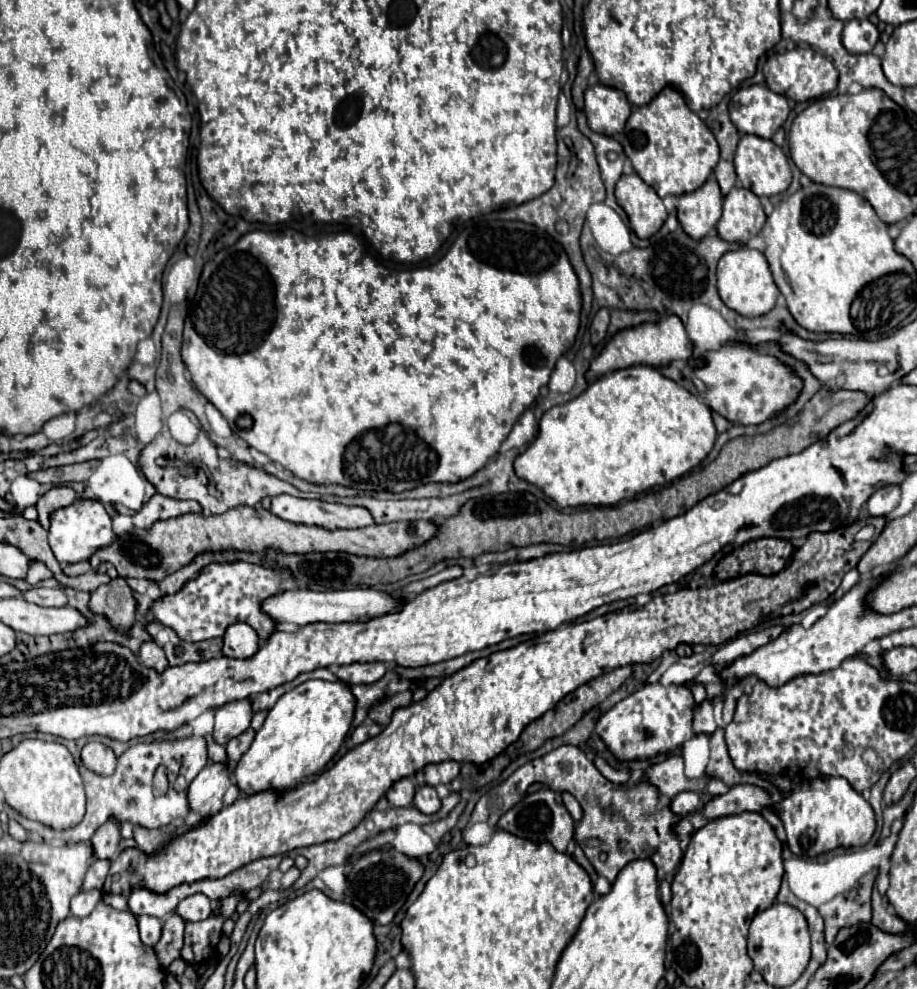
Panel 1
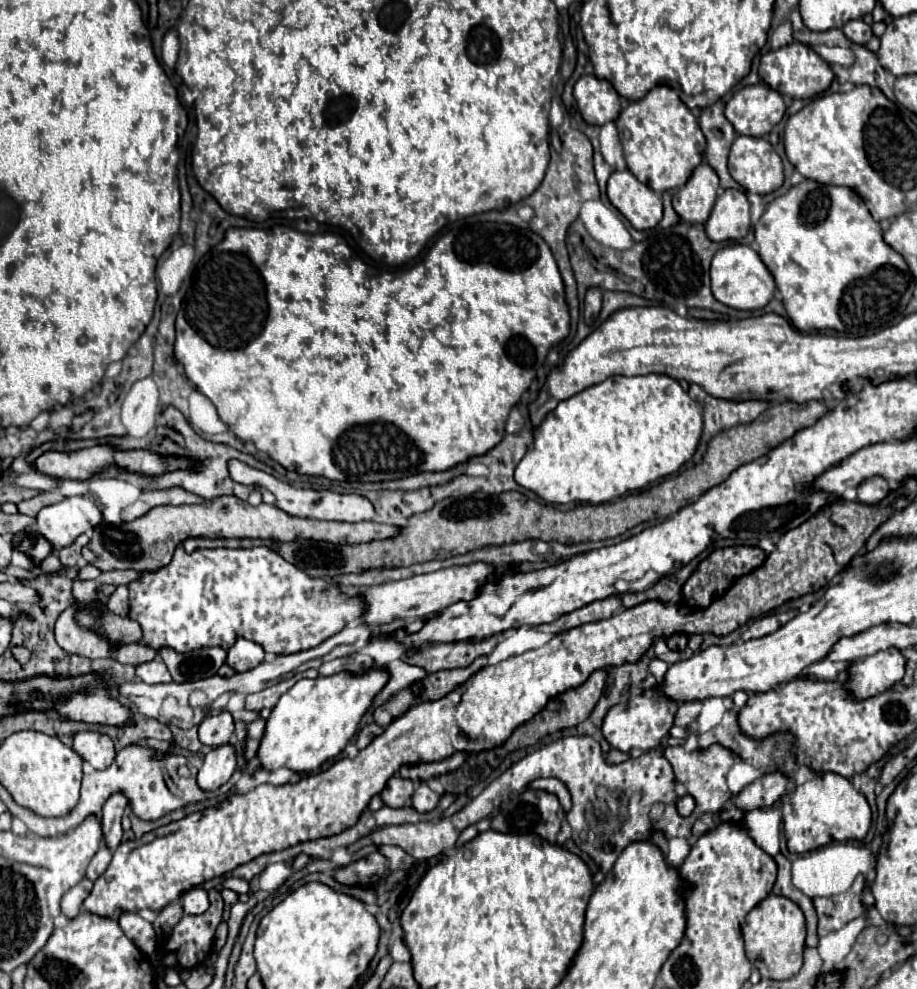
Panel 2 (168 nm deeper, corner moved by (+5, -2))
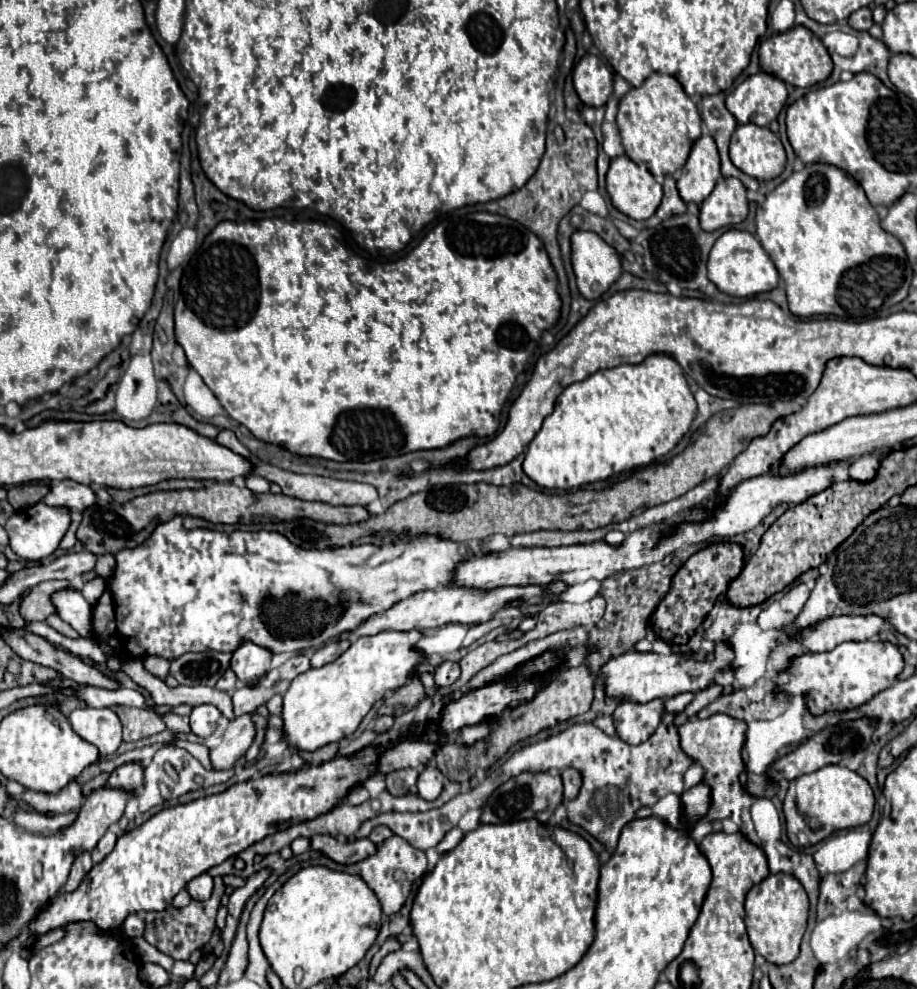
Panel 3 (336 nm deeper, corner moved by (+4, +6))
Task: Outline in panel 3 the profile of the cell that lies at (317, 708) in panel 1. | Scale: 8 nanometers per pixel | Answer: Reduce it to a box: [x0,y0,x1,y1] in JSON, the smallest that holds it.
[282,631,424,751]

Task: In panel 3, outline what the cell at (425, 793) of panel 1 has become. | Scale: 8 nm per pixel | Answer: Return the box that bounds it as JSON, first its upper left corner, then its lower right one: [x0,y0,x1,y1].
[418,765,444,801]

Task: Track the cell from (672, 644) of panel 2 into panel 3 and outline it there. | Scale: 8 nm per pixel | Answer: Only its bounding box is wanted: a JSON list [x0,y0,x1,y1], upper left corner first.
[652,543,744,645]

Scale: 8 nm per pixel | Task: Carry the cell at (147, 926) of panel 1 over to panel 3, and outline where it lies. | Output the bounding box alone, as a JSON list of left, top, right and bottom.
[122,913,146,939]

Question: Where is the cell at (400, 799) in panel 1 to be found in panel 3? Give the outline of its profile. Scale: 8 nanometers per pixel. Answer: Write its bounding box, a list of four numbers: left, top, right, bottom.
[386,769,418,797]

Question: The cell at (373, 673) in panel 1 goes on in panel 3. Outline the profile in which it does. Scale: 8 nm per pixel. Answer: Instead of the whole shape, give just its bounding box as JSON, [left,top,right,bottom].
[310,639,350,667]

